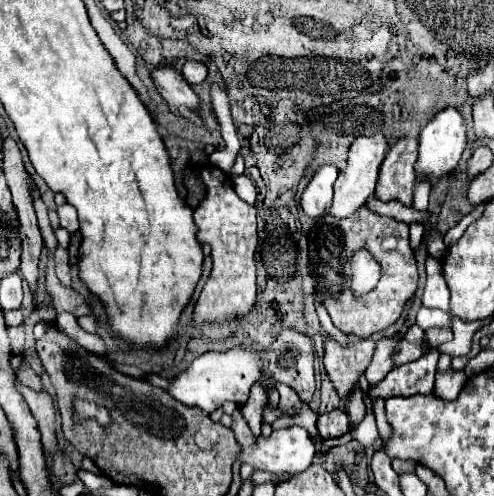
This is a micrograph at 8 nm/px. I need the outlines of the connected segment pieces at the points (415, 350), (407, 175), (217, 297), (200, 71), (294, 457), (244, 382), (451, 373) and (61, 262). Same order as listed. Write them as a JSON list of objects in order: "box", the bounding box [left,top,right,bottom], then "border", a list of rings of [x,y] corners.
[{"box":[394,344,432,366],"border":[[[400,344],[400,350],[398,350],[396,358],[394,358],[394,364],[396,364],[396,366],[402,366],[402,364],[406,364],[406,362],[414,362],[414,360],[418,360],[422,354],[426,354],[428,350],[432,350],[432,348],[426,346],[426,344],[422,344],[422,346]]]},{"box":[374,138,416,206],"border":[[[400,138],[380,164],[374,196],[382,202],[398,200],[404,206],[412,206],[416,174],[412,172],[416,162],[416,138]]]},{"box":[194,168,256,324],"border":[[[218,168],[216,180],[208,184],[206,200],[198,208],[198,240],[212,246],[212,274],[198,298],[194,320],[198,324],[222,322],[226,318],[248,314],[248,310],[252,310],[256,302],[256,208],[240,200],[240,196],[232,188],[232,180]]]},{"box":[182,62,208,84],"border":[[[186,62],[184,68],[182,68],[182,76],[184,76],[184,80],[188,84],[200,84],[200,82],[204,82],[206,74],[208,74],[208,68],[202,62]]]},{"box":[234,412,316,474],"border":[[[236,412],[234,416],[234,434],[236,438],[240,440],[240,446],[242,446],[242,456],[238,456],[236,460],[238,462],[244,462],[244,464],[252,464],[256,470],[266,470],[266,472],[274,472],[274,474],[298,474],[298,472],[304,472],[310,464],[312,464],[312,458],[316,454],[316,448],[312,444],[312,438],[310,434],[300,428],[300,426],[290,426],[290,428],[284,428],[284,430],[274,430],[270,438],[254,438],[244,416],[240,412]]]},{"box":[170,328,316,414],"border":[[[284,328],[278,332],[276,340],[268,346],[262,346],[258,342],[252,344],[238,344],[226,352],[206,352],[198,356],[188,370],[178,374],[172,380],[170,394],[176,396],[176,400],[198,406],[204,412],[212,414],[216,408],[220,408],[224,402],[232,400],[236,404],[246,404],[250,388],[260,382],[266,392],[270,392],[278,382],[288,384],[296,390],[302,404],[310,404],[316,384],[314,384],[314,348],[306,334],[296,332],[292,328]]]},{"box":[434,368,468,400],"border":[[[454,368],[438,370],[436,372],[434,394],[444,398],[444,400],[456,400],[462,386],[466,384],[466,380],[468,380],[468,376],[464,374],[464,370],[454,370]]]},{"box":[54,246,70,286],"border":[[[62,246],[56,248],[54,254],[54,268],[56,268],[56,276],[64,286],[70,286],[70,264],[68,264],[68,250],[64,250]]]}]

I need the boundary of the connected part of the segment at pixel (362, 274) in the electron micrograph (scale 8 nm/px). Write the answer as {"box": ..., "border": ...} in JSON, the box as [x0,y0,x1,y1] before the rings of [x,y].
{"box":[350,248,380,298],"border":[[[360,248],[352,256],[352,284],[350,290],[356,298],[362,298],[368,294],[380,280],[380,264],[374,260],[374,256],[366,250]]]}

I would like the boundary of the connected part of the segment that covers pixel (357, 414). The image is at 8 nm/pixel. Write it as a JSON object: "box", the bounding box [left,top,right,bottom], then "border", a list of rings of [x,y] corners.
{"box":[346,388,366,430],"border":[[[356,388],[358,392],[352,392],[352,396],[348,398],[348,404],[346,410],[348,410],[348,416],[350,416],[350,430],[354,430],[366,416],[366,404],[364,404],[364,398],[362,398],[362,392],[360,388]]]}

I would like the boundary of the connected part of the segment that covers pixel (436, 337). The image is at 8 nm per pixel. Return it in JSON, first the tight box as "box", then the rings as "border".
{"box":[424,328,452,346],"border":[[[428,328],[424,332],[424,342],[430,346],[440,346],[444,342],[448,342],[452,338],[452,330],[450,328]]]}

